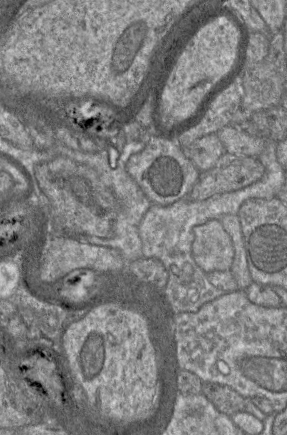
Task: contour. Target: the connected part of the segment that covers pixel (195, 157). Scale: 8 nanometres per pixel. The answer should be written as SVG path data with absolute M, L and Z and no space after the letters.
M216 133L204 135L190 146L181 148L185 156L193 162L200 172L211 169L225 153L223 144Z

